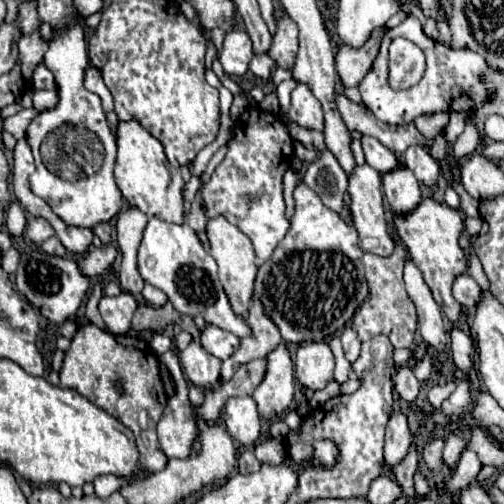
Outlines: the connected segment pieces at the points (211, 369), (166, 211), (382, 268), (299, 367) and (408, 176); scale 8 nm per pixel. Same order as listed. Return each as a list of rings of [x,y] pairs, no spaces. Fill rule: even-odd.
[[[193,340],[183,352],[179,352],[179,360],[183,364],[185,376],[197,388],[215,388],[219,384],[221,360],[207,354],[197,340]]]
[[[121,120],[117,122],[117,164],[115,164],[115,180],[119,190],[123,192],[129,206],[139,208],[147,216],[157,216],[167,222],[181,224],[183,222],[183,196],[181,188],[185,186],[181,174],[177,174],[165,152],[161,142],[151,136],[147,128],[141,128],[137,120]]]
[[[397,240],[391,256],[383,258],[383,256],[365,254],[361,260],[369,284],[369,298],[357,308],[353,316],[353,328],[357,330],[361,340],[369,340],[369,336],[373,334],[384,334],[395,349],[410,348],[417,330],[417,312],[413,300],[405,292],[405,282],[403,282],[403,268],[407,260],[405,246]]]
[[[301,342],[295,354],[295,374],[297,380],[311,388],[319,390],[325,388],[327,382],[333,378],[335,358],[327,342]]]
[[[399,162],[399,166],[393,168],[393,172],[383,174],[383,192],[395,214],[407,214],[421,200],[419,182],[413,176],[413,172],[405,168],[405,162]]]

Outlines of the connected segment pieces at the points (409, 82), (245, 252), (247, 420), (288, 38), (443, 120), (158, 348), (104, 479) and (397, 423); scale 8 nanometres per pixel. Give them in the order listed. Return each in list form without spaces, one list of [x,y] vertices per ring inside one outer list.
[[[397,38],[389,50],[389,86],[393,90],[411,88],[425,72],[425,56],[417,44]]]
[[[223,216],[211,218],[207,222],[207,236],[211,244],[211,256],[215,258],[219,266],[219,280],[225,288],[225,294],[229,298],[229,304],[237,316],[247,316],[249,304],[253,298],[253,284],[257,276],[257,264],[255,264],[255,250],[251,240],[231,222],[227,222]]]
[[[251,396],[229,398],[225,404],[225,426],[235,442],[243,448],[253,448],[261,432],[261,418],[255,400]]]
[[[277,10],[273,16],[275,16],[277,32],[273,36],[273,44],[267,54],[271,56],[271,60],[275,60],[279,68],[291,70],[297,56],[297,26],[285,14],[285,10]]]
[[[433,112],[433,116],[417,116],[417,120],[413,122],[419,128],[419,132],[427,138],[427,142],[431,142],[435,134],[449,122],[449,112]]]
[[[155,332],[155,334],[153,334],[153,338],[151,338],[149,346],[151,346],[159,356],[161,356],[163,352],[167,352],[167,350],[171,350],[171,348],[173,348],[171,338],[169,338],[169,336],[165,336],[165,334],[161,334],[161,332]]]
[[[99,476],[93,486],[95,486],[95,494],[99,498],[109,498],[117,488],[127,486],[131,482],[131,478],[117,478],[117,476]]]
[[[395,412],[389,418],[385,432],[385,466],[395,468],[407,454],[411,446],[411,432],[403,412]]]

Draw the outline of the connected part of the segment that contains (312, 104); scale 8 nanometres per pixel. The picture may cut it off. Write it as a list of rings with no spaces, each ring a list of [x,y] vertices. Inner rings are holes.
[[[297,84],[291,92],[291,108],[289,108],[289,120],[313,128],[313,130],[323,130],[325,128],[325,118],[323,118],[323,108],[321,102],[309,92],[305,84]]]

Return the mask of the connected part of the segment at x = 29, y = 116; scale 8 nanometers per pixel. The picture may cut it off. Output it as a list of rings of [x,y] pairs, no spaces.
[[[35,108],[25,110],[25,112],[17,112],[17,114],[13,114],[13,116],[9,116],[9,118],[3,120],[3,130],[7,130],[7,132],[13,134],[17,140],[21,140],[21,138],[25,138],[27,126],[29,126],[29,122],[31,122],[35,116],[37,116],[37,110],[35,110]]]

